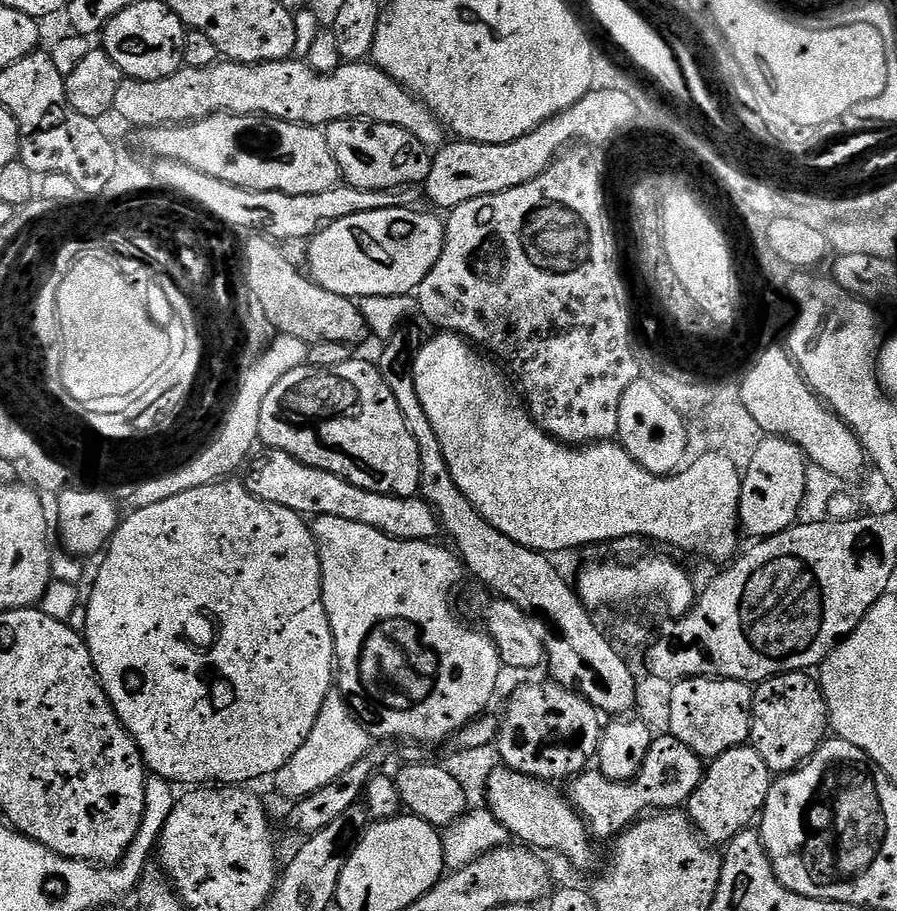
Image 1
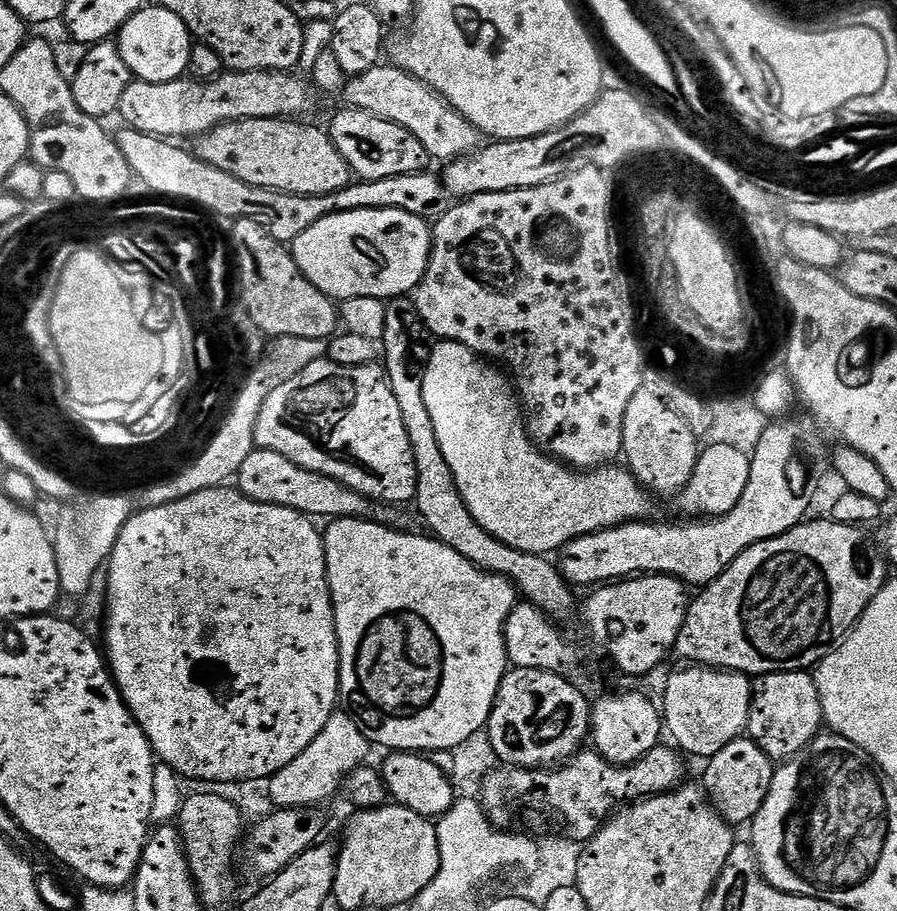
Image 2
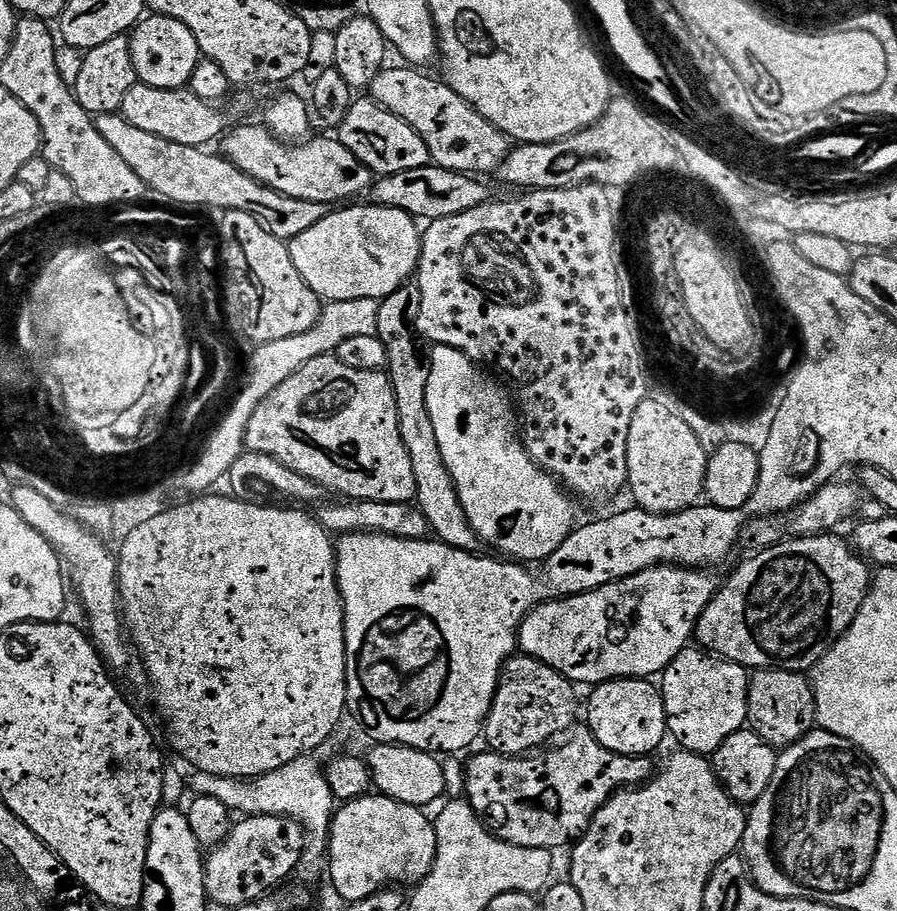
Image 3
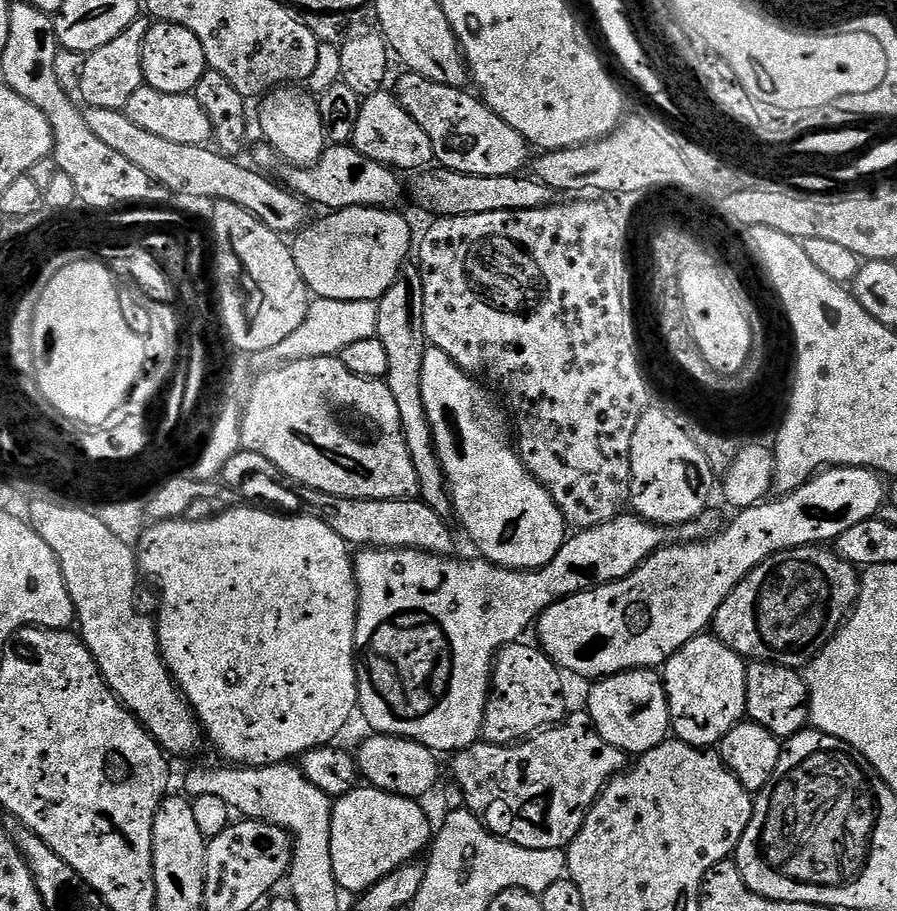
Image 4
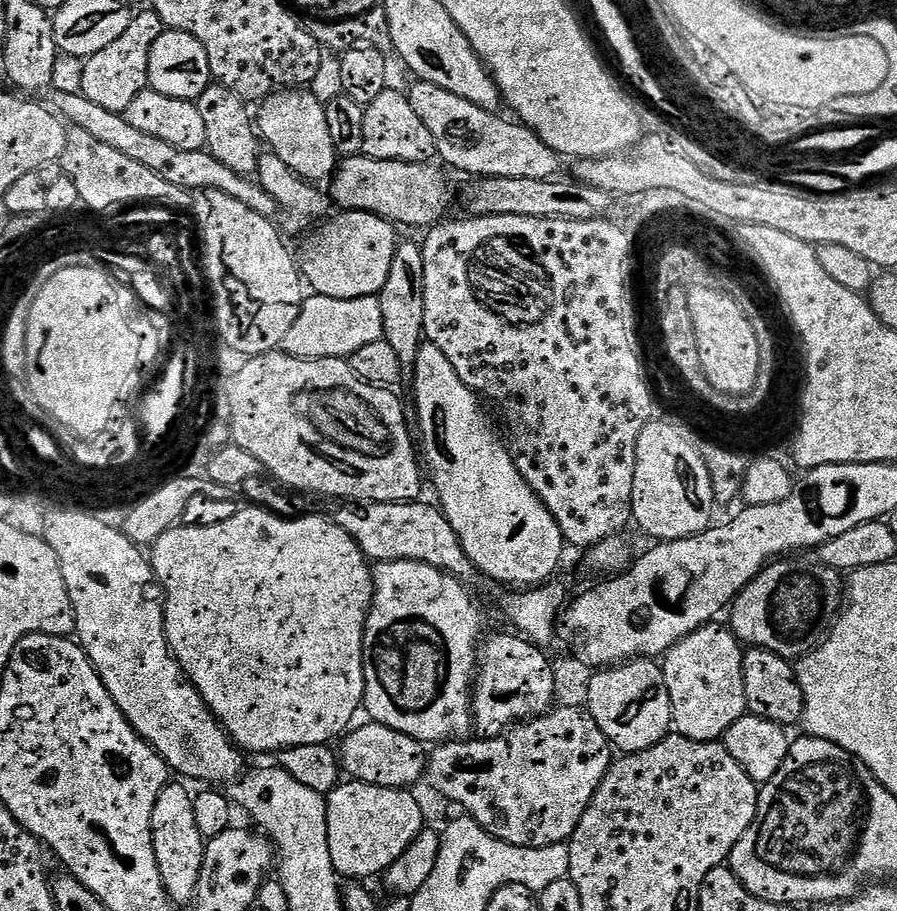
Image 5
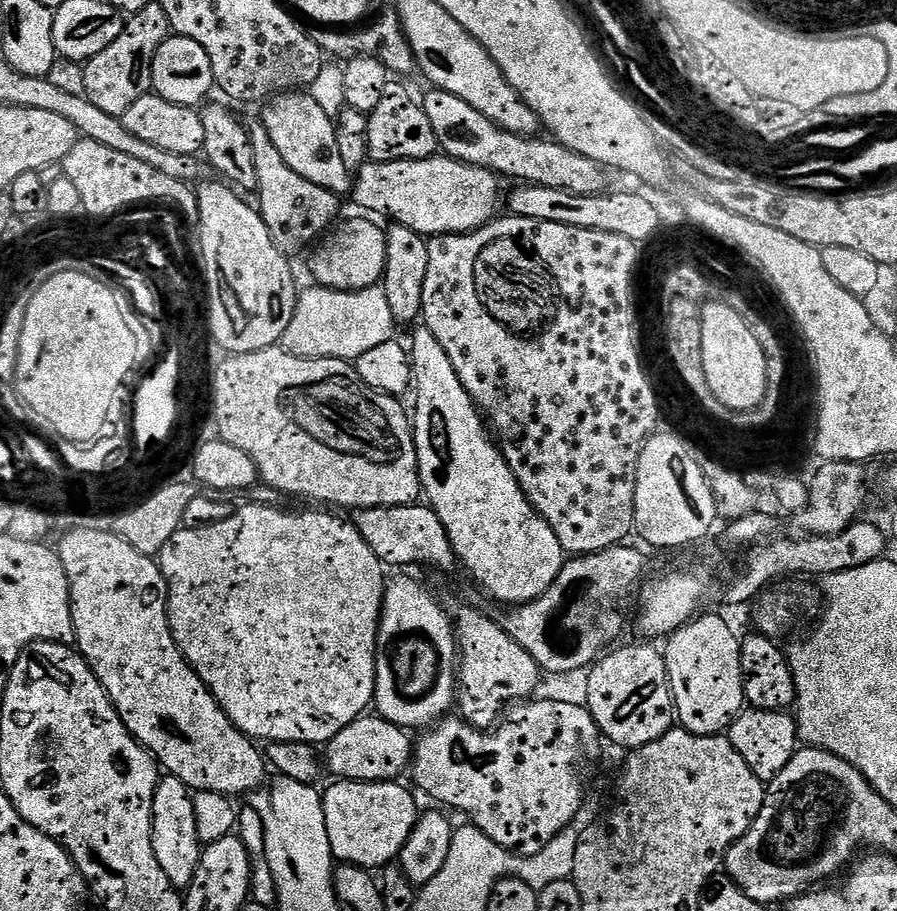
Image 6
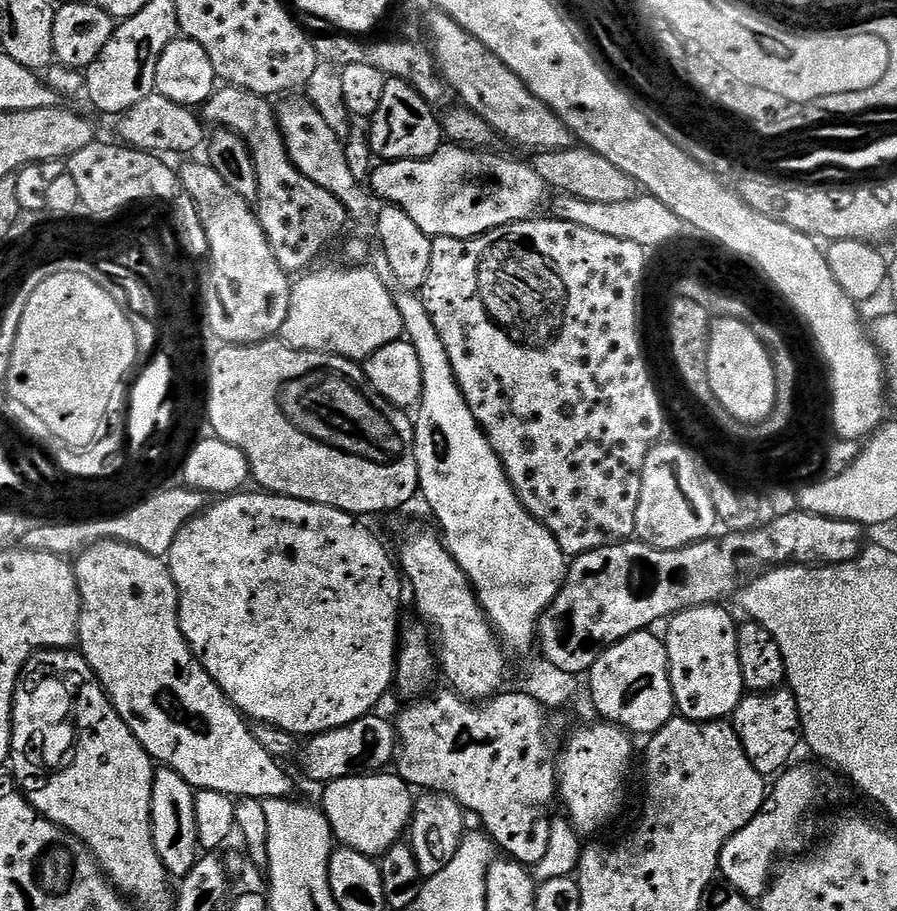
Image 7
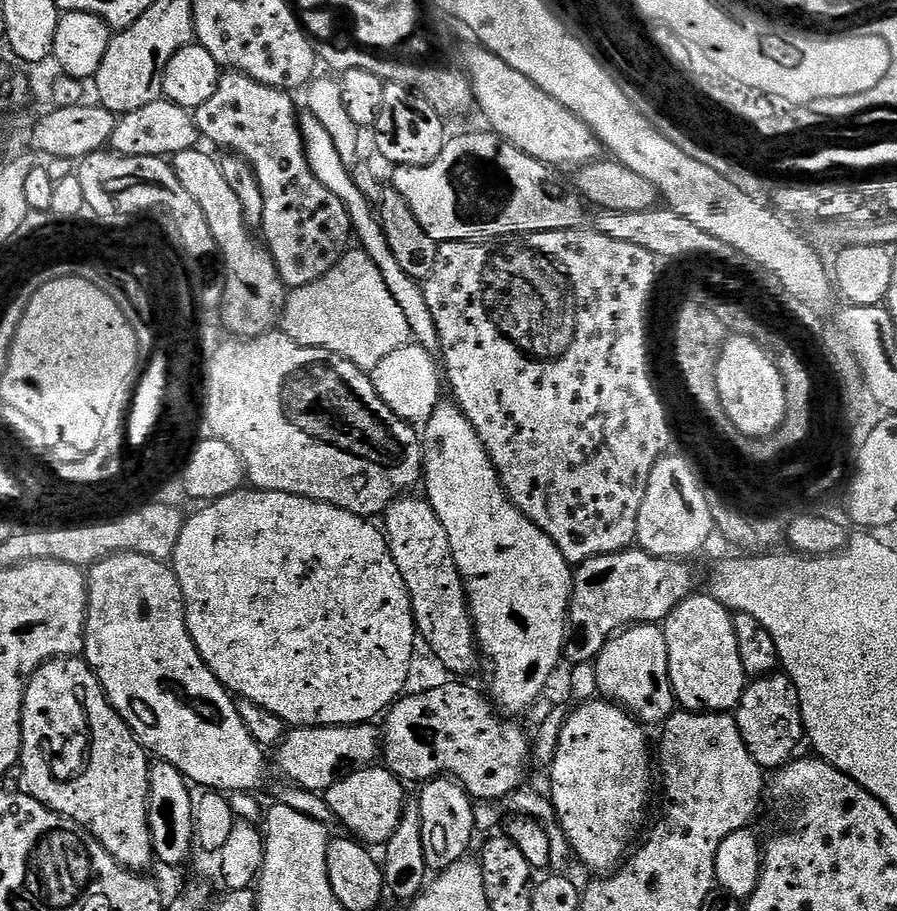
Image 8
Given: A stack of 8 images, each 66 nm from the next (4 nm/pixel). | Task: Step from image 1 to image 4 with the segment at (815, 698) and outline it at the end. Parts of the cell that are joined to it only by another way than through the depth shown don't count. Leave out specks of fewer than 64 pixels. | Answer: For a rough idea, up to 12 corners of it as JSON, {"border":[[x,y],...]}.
{"border":[[768,660],[747,665],[746,716],[787,738],[809,727],[808,682]]}

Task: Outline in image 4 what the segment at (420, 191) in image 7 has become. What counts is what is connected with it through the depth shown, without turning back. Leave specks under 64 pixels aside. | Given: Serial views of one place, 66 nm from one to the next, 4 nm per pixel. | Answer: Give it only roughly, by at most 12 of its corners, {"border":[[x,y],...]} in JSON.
{"border":[[348,144],[310,168],[287,169],[288,191],[321,204],[387,209],[400,196],[391,168]]}

